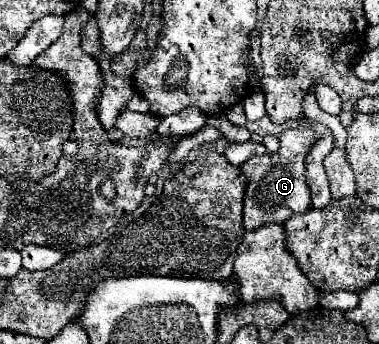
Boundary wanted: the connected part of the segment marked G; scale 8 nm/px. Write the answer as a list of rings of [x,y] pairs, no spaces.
[[[307,123],[289,125],[281,135],[281,147],[277,153],[265,153],[253,157],[241,165],[241,175],[247,177],[243,197],[243,229],[255,229],[261,225],[283,223],[293,213],[305,213],[311,207],[311,189],[305,181],[305,157],[317,143],[317,131]]]

